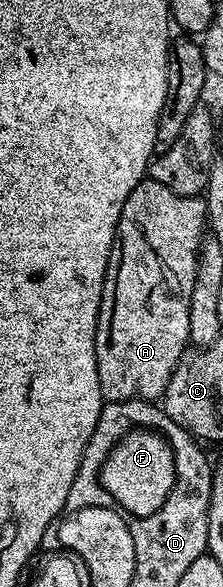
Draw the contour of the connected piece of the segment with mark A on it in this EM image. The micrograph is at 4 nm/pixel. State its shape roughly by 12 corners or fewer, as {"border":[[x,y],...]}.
{"border":[[129,193],[97,321],[108,403],[162,400],[189,347],[206,198]]}

